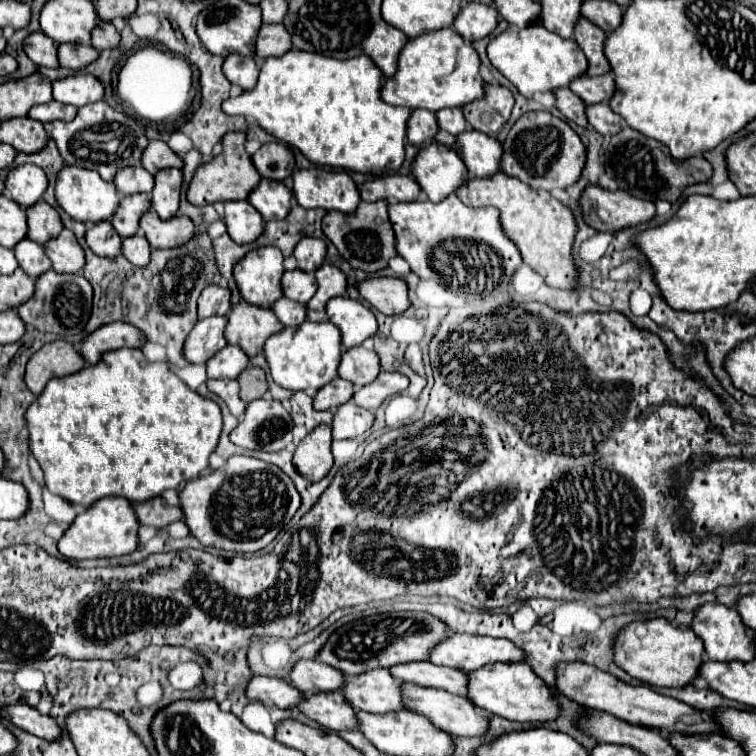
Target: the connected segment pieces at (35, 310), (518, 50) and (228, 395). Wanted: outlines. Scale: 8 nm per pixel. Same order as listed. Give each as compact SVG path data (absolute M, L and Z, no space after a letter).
M49 269L43 275L39 275L39 279L35 281L35 295L27 303L19 305L19 317L23 319L25 325L37 331L55 333L61 337L77 335L83 333L85 323L89 321L91 299L93 299L93 289L83 275L55 273L53 269Z
M533 23L525 29L509 25L503 33L491 39L487 45L487 57L493 67L497 67L525 97L531 97L537 91L555 91L559 87L567 87L571 79L587 71L587 59L583 51L579 51L577 43L547 31L541 27L541 23Z
M207 379L207 387L211 393L217 393L229 407L235 417L241 417L245 411L245 403L239 399L239 383L235 379Z

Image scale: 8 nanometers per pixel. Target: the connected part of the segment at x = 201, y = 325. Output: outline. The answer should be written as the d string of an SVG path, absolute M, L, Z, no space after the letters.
M209 317L195 323L187 341L183 345L183 357L189 363L205 365L217 351L221 351L227 341L223 337L223 329L227 325L227 317Z

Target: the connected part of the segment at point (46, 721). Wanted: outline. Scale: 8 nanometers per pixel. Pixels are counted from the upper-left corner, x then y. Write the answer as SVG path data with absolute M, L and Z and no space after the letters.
M27 703L11 705L11 707L3 709L1 713L5 719L13 721L17 727L21 727L41 739L47 739L47 741L61 739L61 727L55 723L55 719L49 715L41 715L35 707L29 707Z

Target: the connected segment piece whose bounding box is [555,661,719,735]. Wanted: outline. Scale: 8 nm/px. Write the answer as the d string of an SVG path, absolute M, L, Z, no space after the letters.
M579 661L559 663L559 667L555 671L555 687L561 695L565 695L567 699L571 699L571 701L575 701L583 707L591 707L591 709L611 713L613 717L619 717L619 719L623 719L627 723L633 723L633 725L659 729L659 731L663 731L663 735L669 735L671 731L689 733L689 735L719 731L711 713L693 709L691 705L687 705L683 701L677 701L673 697L659 695L645 685L637 685L637 687L627 685L627 683L615 679L611 673L599 671L597 667L591 667L587 663L579 663Z

